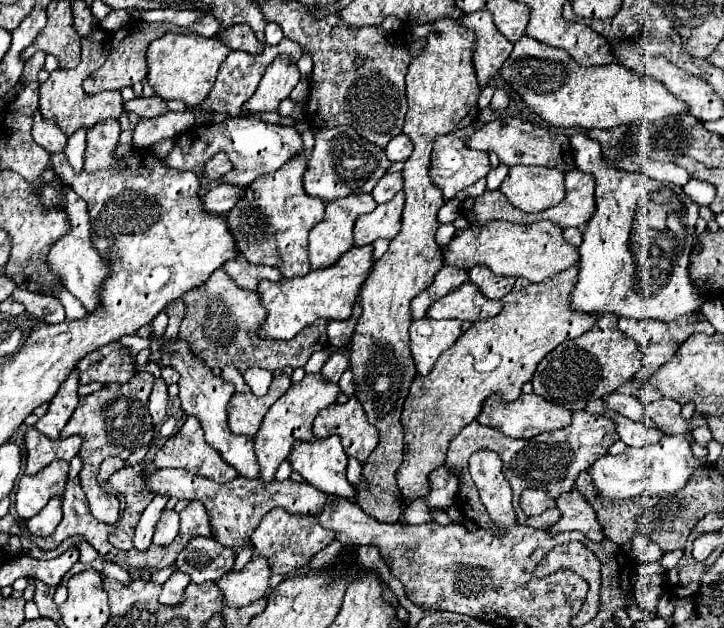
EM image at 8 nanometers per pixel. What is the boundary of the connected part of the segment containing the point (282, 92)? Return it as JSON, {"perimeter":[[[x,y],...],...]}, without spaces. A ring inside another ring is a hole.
{"perimeter":[[[281,56],[281,60],[273,60],[273,64],[269,64],[269,68],[265,70],[257,92],[251,96],[251,100],[247,100],[243,110],[245,112],[277,110],[279,102],[289,96],[289,92],[295,88],[297,82],[299,82],[297,64],[285,60],[285,56]]]}

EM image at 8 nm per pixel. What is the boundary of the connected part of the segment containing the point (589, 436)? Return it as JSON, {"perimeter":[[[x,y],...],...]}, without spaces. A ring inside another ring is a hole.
{"perimeter":[[[577,410],[573,412],[573,422],[567,428],[555,430],[555,432],[545,432],[539,434],[531,440],[511,440],[507,436],[503,436],[501,432],[479,424],[477,420],[471,422],[469,426],[465,426],[461,430],[461,434],[457,434],[451,444],[449,444],[449,452],[447,452],[447,464],[459,472],[461,476],[461,486],[459,486],[459,494],[455,500],[455,506],[459,508],[459,512],[467,518],[473,520],[475,524],[479,524],[479,528],[487,530],[487,512],[485,506],[479,500],[479,492],[469,476],[467,470],[467,460],[473,452],[477,450],[493,450],[501,456],[503,464],[505,464],[505,476],[513,488],[513,508],[517,514],[517,524],[523,526],[531,526],[531,528],[539,528],[539,530],[549,530],[557,520],[559,520],[559,512],[557,508],[547,510],[538,516],[525,516],[521,506],[519,506],[519,496],[525,488],[541,488],[545,492],[549,492],[549,496],[561,496],[565,492],[569,492],[579,476],[579,472],[589,470],[593,460],[597,460],[597,456],[605,456],[607,448],[611,444],[615,444],[619,440],[617,436],[617,424],[603,416],[603,414],[591,414],[587,410]]]}

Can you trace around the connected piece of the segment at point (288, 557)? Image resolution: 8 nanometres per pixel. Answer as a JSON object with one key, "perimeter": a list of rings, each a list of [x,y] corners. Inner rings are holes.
{"perimeter":[[[273,508],[269,514],[265,514],[261,524],[251,534],[255,552],[269,560],[273,574],[289,574],[293,572],[293,568],[305,566],[319,550],[323,550],[333,540],[335,532],[321,528],[315,516],[293,516],[287,514],[283,508]]]}

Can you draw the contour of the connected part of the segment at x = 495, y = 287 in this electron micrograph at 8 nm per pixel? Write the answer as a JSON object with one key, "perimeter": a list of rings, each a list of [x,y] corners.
{"perimeter":[[[477,264],[469,270],[469,278],[473,284],[477,284],[481,288],[481,292],[491,298],[491,300],[501,300],[507,292],[511,292],[515,278],[513,276],[495,276],[489,268],[485,268],[483,264]]]}

